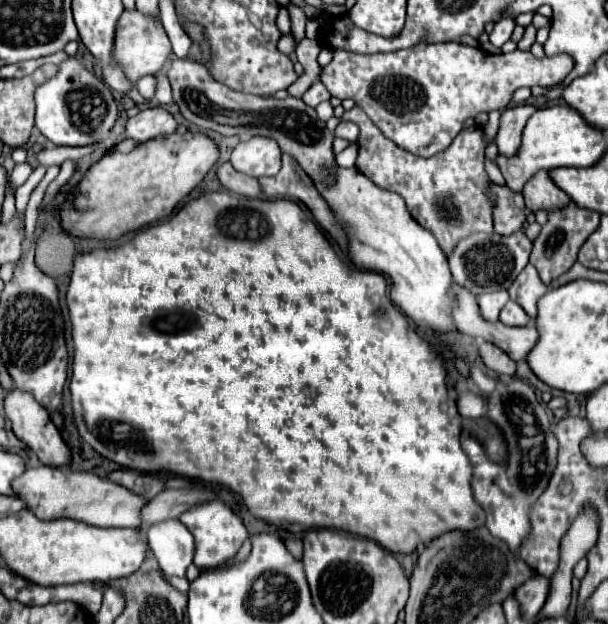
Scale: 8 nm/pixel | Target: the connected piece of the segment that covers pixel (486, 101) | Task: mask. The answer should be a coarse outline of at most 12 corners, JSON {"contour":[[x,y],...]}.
{"contour":[[460,42],[332,50],[320,82],[430,158],[514,90],[560,84],[566,54]]}

